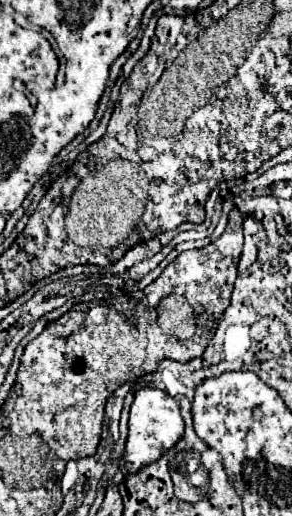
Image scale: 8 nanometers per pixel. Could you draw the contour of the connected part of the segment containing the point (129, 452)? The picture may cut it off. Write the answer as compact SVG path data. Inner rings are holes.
M152 387L140 389L136 393L136 399L130 409L128 425L130 425L128 441L124 455L120 459L120 467L130 467L130 469L140 469L146 467L148 463L154 463L156 459L160 459L160 455L172 449L180 441L180 435L184 433L184 419L180 415L178 403L166 391Z

